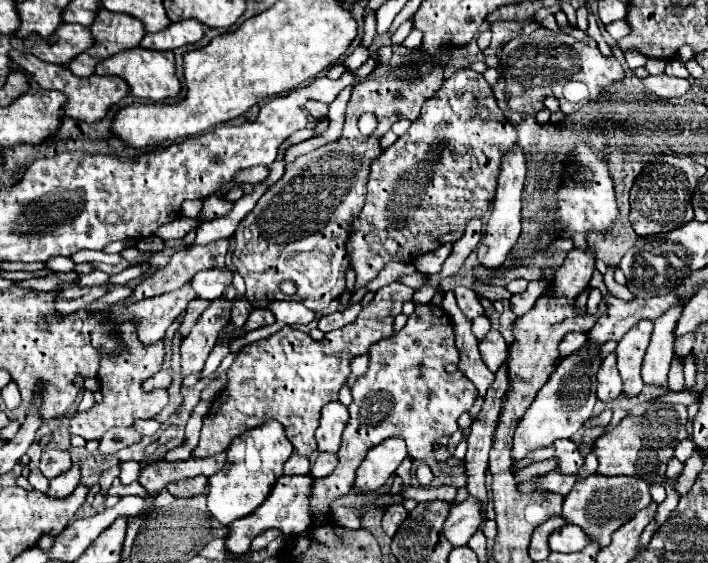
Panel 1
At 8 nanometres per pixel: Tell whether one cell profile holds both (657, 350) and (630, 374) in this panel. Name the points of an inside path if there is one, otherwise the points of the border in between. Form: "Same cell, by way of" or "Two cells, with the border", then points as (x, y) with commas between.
Two cells, with the border (645, 384), (641, 376), (641, 366), (649, 345), (649, 338), (651, 338), (651, 334), (653, 331), (653, 322)

